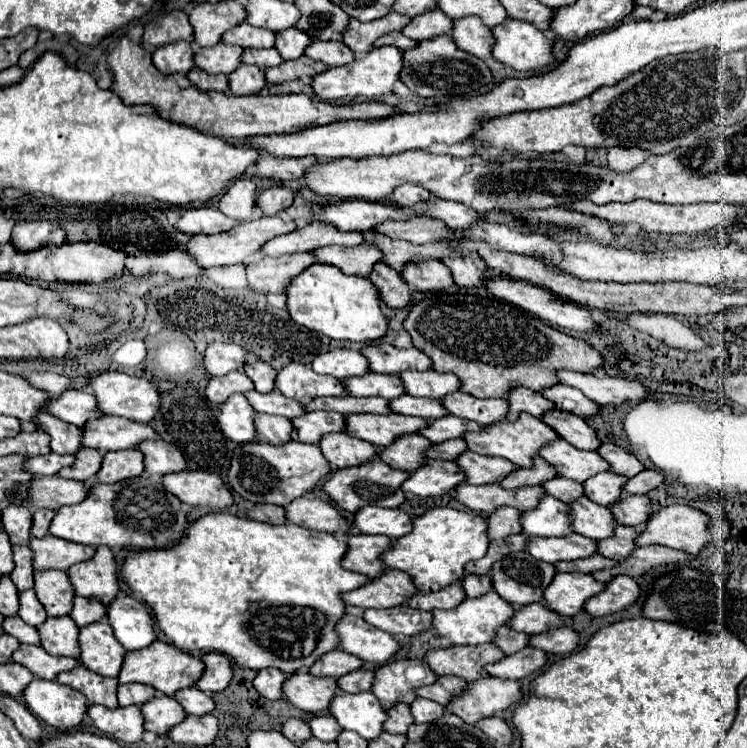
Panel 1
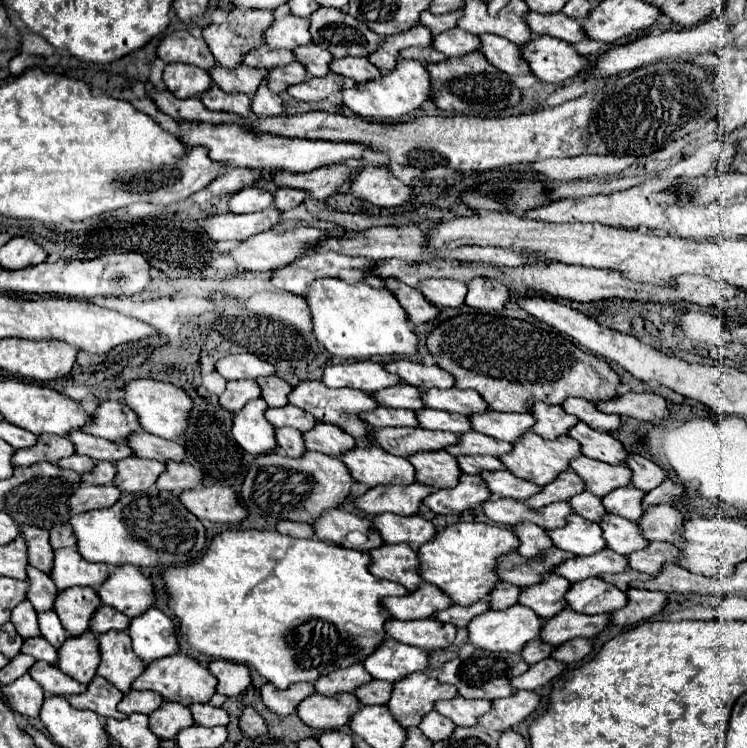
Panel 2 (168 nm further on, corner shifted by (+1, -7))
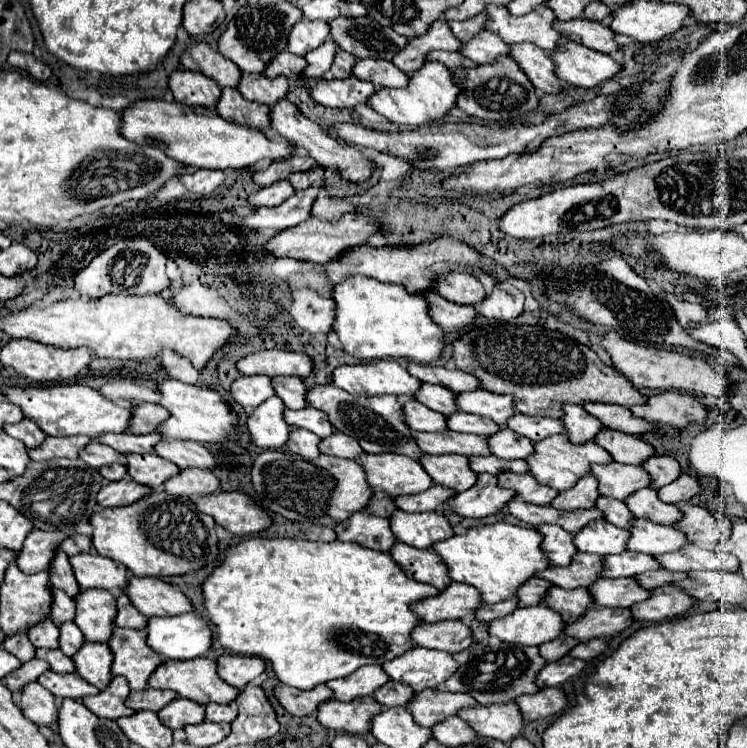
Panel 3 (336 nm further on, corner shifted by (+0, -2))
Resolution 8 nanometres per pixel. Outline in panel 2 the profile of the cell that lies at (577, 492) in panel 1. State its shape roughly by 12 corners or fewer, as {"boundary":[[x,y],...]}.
{"boundary":[[588,490],[568,500],[572,512],[598,522],[604,516],[600,498]]}

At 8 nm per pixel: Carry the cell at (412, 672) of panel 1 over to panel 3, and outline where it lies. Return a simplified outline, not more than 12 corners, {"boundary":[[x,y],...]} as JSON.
{"boundary":[[437,689],[415,693],[407,709],[433,727],[477,705],[467,693]]}

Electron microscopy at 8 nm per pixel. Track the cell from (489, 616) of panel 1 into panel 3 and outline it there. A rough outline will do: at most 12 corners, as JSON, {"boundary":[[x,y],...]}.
{"boundary":[[545,605],[523,607],[489,623],[505,643],[543,645],[565,621]]}

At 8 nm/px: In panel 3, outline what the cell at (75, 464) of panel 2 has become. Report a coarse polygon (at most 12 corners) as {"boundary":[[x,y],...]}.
{"boundary":[[91,443],[81,451],[87,465],[125,465],[125,455],[109,445]]}

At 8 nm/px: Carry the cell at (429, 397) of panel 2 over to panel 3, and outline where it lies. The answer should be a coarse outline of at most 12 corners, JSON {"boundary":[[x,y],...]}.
{"boundary":[[485,389],[459,395],[465,413],[501,427],[517,413],[513,395]]}

